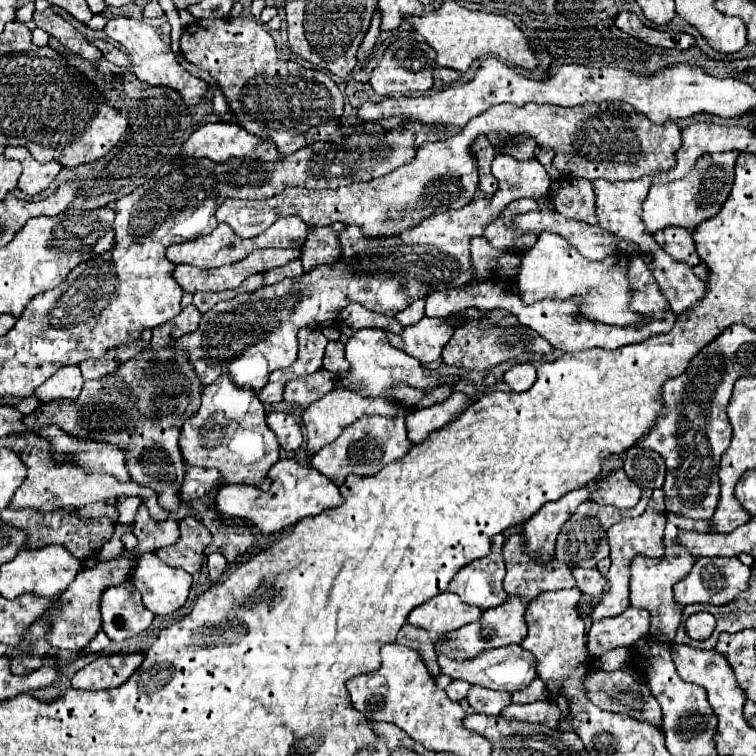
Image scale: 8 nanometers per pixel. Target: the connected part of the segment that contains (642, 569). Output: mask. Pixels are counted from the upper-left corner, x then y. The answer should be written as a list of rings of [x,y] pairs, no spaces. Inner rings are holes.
[[[667,513],[665,535],[663,535],[665,557],[651,559],[651,557],[645,557],[645,555],[637,555],[631,561],[631,605],[647,609],[651,613],[651,629],[649,629],[651,635],[657,635],[659,639],[665,639],[665,641],[671,643],[675,633],[677,633],[677,627],[681,623],[683,607],[673,601],[673,585],[691,571],[695,559],[683,545],[677,543],[677,535],[681,531],[711,533],[711,529],[713,529],[711,525],[713,525],[713,519],[687,519],[687,517],[681,517],[681,515]]]

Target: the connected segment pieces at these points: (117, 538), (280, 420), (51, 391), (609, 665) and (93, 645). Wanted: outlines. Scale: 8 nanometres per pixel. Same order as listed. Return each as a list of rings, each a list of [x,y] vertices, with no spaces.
[[[117,523],[113,537],[111,537],[109,543],[105,543],[105,547],[97,553],[97,559],[99,559],[99,561],[109,561],[109,559],[121,557],[121,553],[125,551],[121,537],[123,537],[125,533],[131,533],[131,531],[133,531],[133,525],[119,525],[119,523]]]
[[[271,411],[267,415],[267,425],[269,425],[269,429],[273,429],[273,433],[279,439],[279,445],[285,451],[295,451],[301,445],[301,441],[303,441],[301,425],[295,421],[295,417],[291,413]]]
[[[63,367],[53,377],[49,377],[43,385],[39,385],[33,393],[39,403],[49,403],[53,399],[77,397],[83,387],[83,377],[79,367]]]
[[[621,647],[621,649],[613,649],[613,651],[609,651],[609,653],[605,653],[605,655],[601,655],[599,659],[597,659],[597,663],[601,665],[601,669],[605,669],[605,671],[619,671],[619,669],[623,669],[623,665],[629,661],[629,649],[625,649],[625,647]]]
[[[99,631],[99,633],[93,637],[93,641],[87,645],[87,649],[83,649],[83,653],[99,653],[99,651],[107,649],[109,645],[111,645],[111,639],[109,639],[103,631]]]

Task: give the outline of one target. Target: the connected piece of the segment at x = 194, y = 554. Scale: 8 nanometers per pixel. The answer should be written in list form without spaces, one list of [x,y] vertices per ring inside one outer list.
[[[191,513],[179,523],[179,529],[181,529],[179,541],[171,547],[161,547],[157,551],[157,557],[169,567],[181,567],[193,575],[203,565],[205,555],[203,551],[211,543],[211,533]]]

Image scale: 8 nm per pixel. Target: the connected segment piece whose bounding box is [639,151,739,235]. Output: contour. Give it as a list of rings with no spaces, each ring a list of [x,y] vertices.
[[[735,151],[707,153],[705,157],[697,159],[697,165],[693,165],[693,169],[679,181],[665,183],[665,185],[651,185],[647,199],[643,201],[639,209],[639,217],[645,223],[645,231],[653,235],[659,229],[675,227],[675,225],[693,229],[699,223],[715,217],[721,211],[733,187],[733,165],[735,165],[737,155],[739,153]]]

